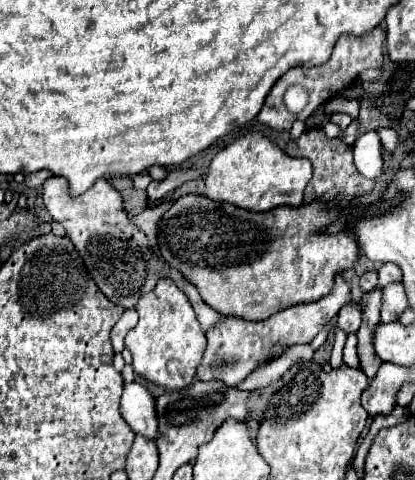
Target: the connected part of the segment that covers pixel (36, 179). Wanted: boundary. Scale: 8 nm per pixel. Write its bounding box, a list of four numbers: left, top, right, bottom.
[25,171,51,189]

